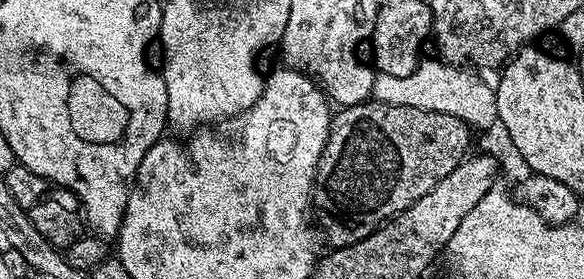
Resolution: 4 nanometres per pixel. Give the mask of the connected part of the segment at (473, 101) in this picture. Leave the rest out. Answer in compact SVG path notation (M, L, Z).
M439 58L421 59L416 71L398 78L394 74L379 73L372 87L373 101L390 106L414 106L418 110L434 110L440 114L454 114L454 118L476 128L488 128L497 123L498 102L496 90L491 83L479 80L475 71L465 70L455 64L445 64Z

